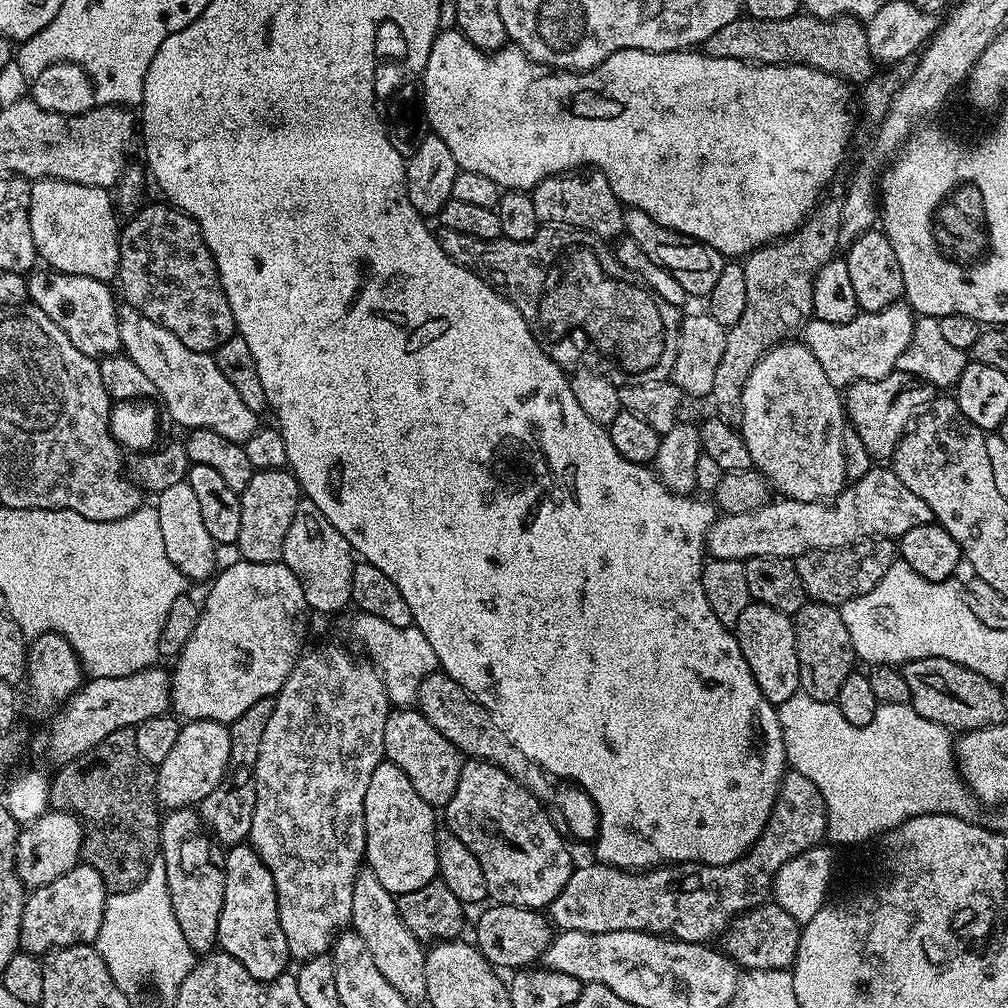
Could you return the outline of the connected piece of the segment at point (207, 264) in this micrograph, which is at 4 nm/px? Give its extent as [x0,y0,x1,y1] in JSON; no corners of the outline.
[119,202,237,353]

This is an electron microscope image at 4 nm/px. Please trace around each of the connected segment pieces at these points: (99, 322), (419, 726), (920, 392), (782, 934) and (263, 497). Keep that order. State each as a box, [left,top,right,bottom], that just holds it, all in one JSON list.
[[27,270,120,358],[384,707,465,809],[843,371,938,462],[722,902,802,970],[235,468,301,564]]

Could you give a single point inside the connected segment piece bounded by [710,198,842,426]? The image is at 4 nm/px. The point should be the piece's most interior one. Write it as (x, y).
(780, 276)

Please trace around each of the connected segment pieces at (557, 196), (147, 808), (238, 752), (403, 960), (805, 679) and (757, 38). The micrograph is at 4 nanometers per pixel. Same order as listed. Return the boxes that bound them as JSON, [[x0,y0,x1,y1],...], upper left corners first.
[[530,170,625,242],[50,728,162,893],[198,697,275,846],[351,870,426,1002],[794,602,858,703],[702,14,874,86]]

